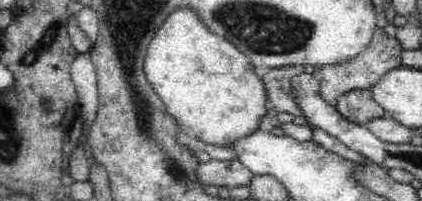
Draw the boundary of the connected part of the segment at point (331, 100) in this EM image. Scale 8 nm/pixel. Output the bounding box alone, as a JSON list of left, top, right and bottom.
[313,29,403,108]

